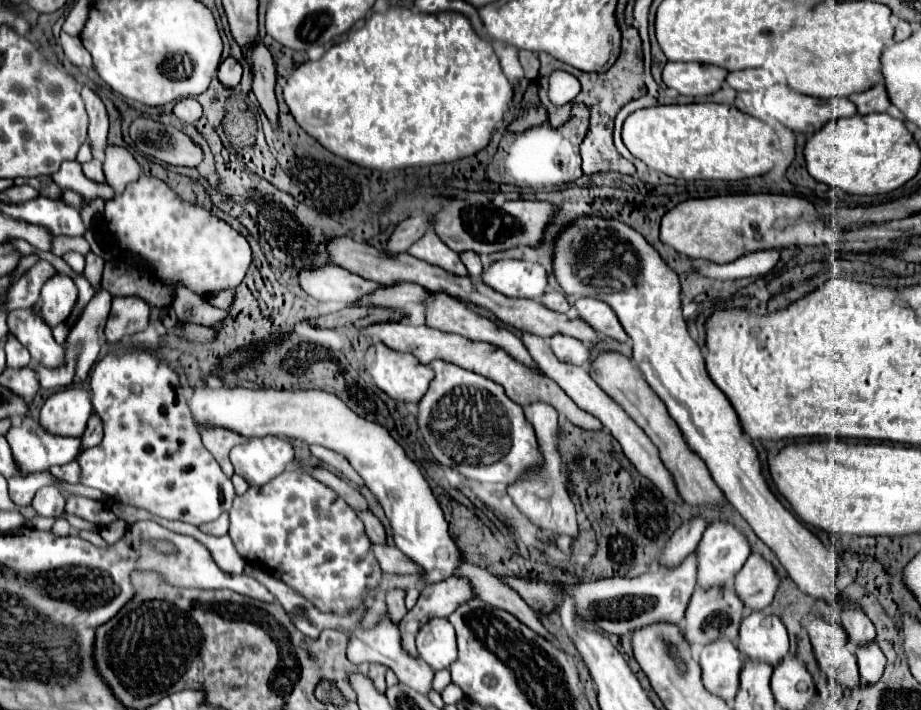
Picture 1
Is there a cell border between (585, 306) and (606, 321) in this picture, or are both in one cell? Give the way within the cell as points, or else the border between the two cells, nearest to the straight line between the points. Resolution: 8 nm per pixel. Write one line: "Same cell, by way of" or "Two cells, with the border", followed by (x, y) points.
Same cell, by way of (599, 309)

